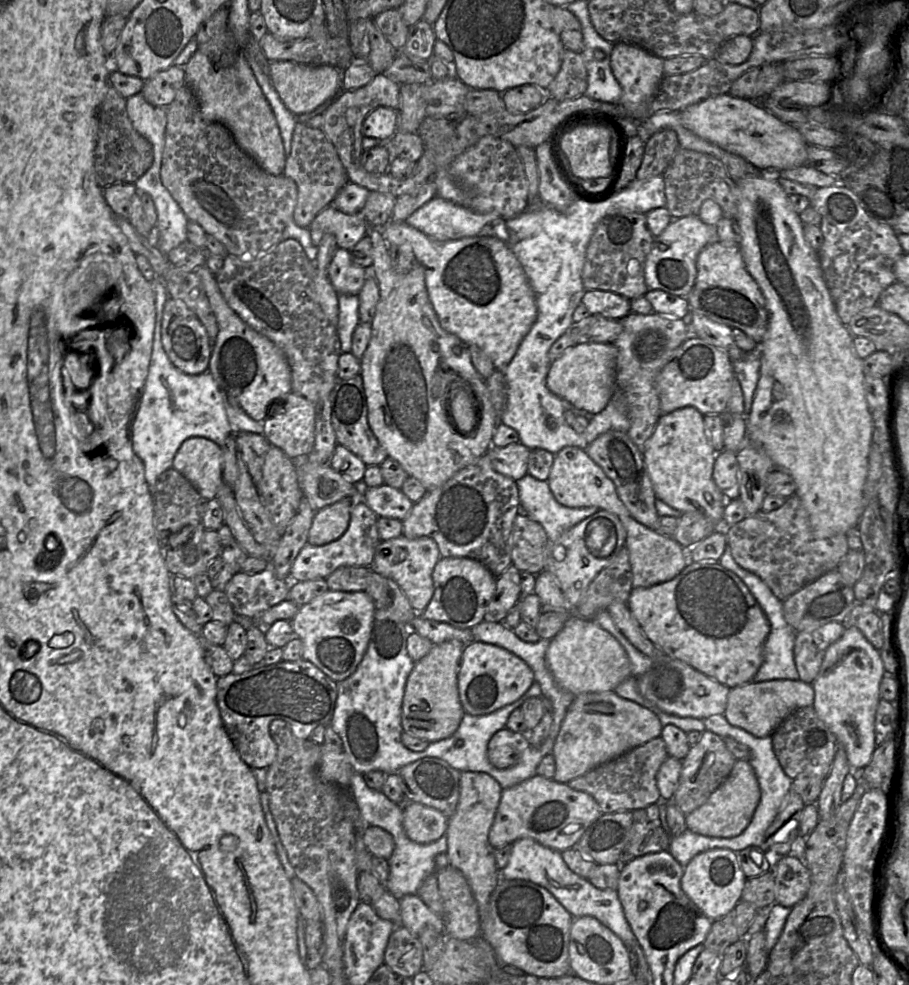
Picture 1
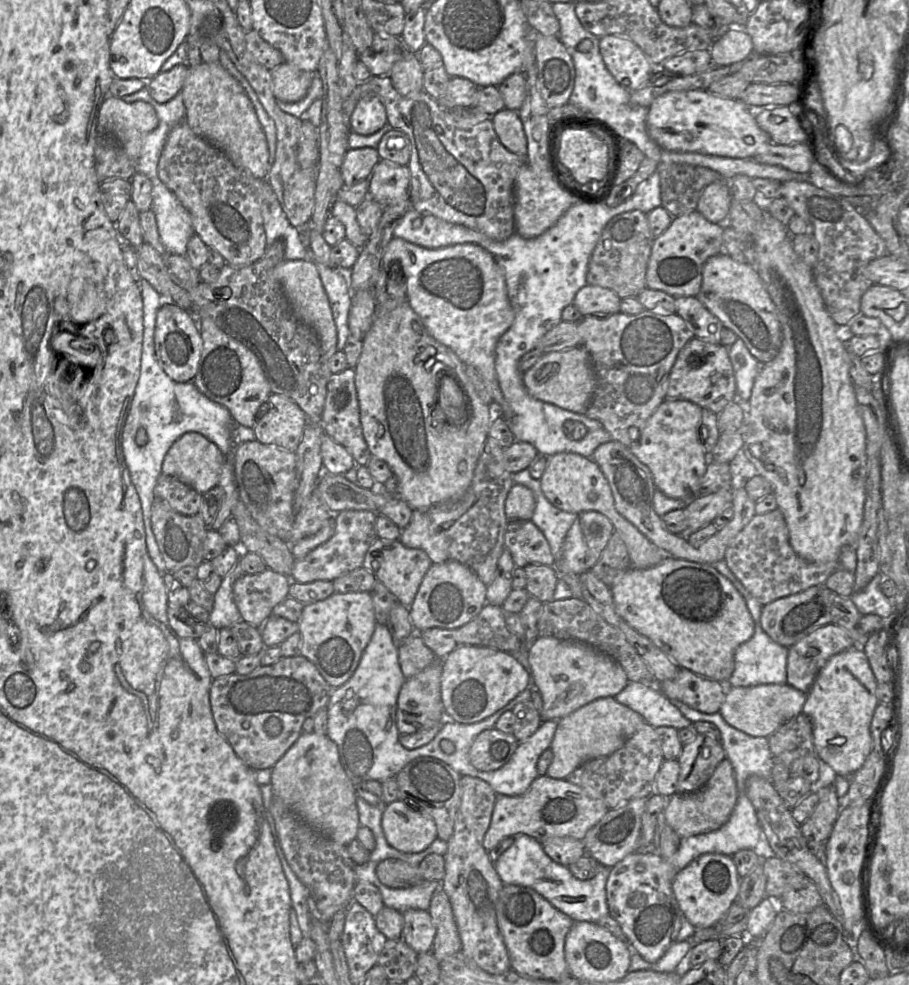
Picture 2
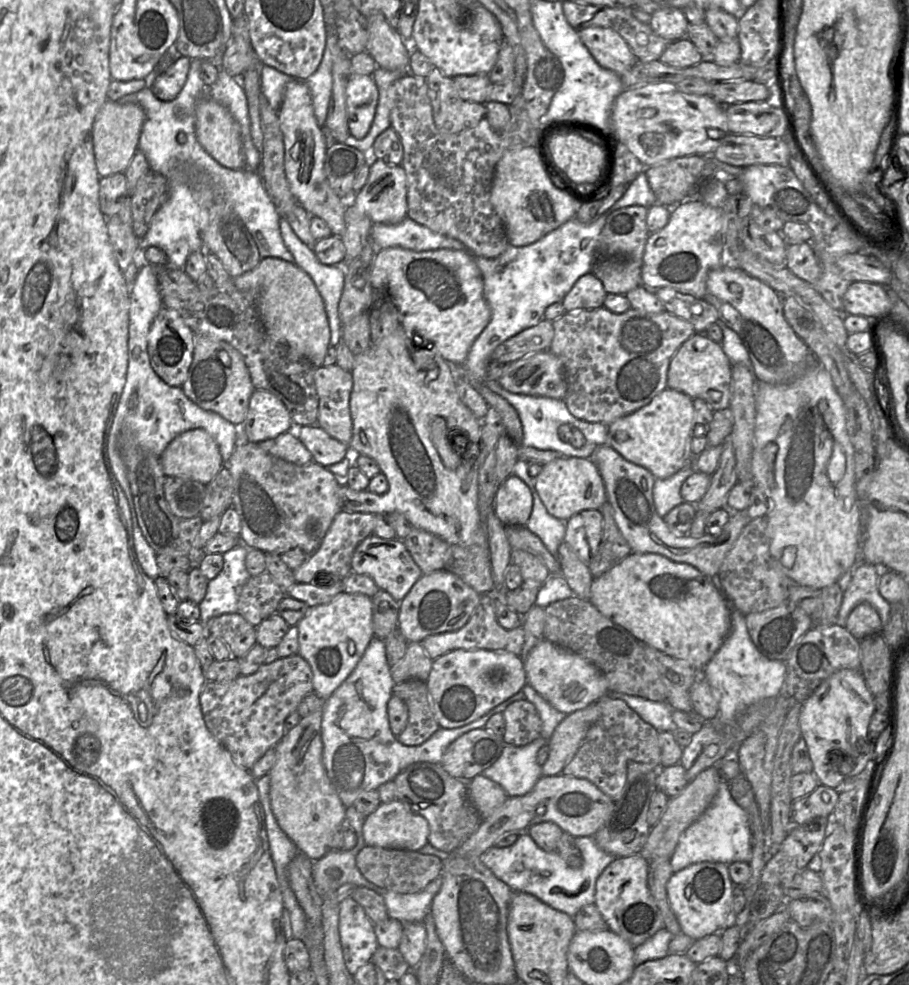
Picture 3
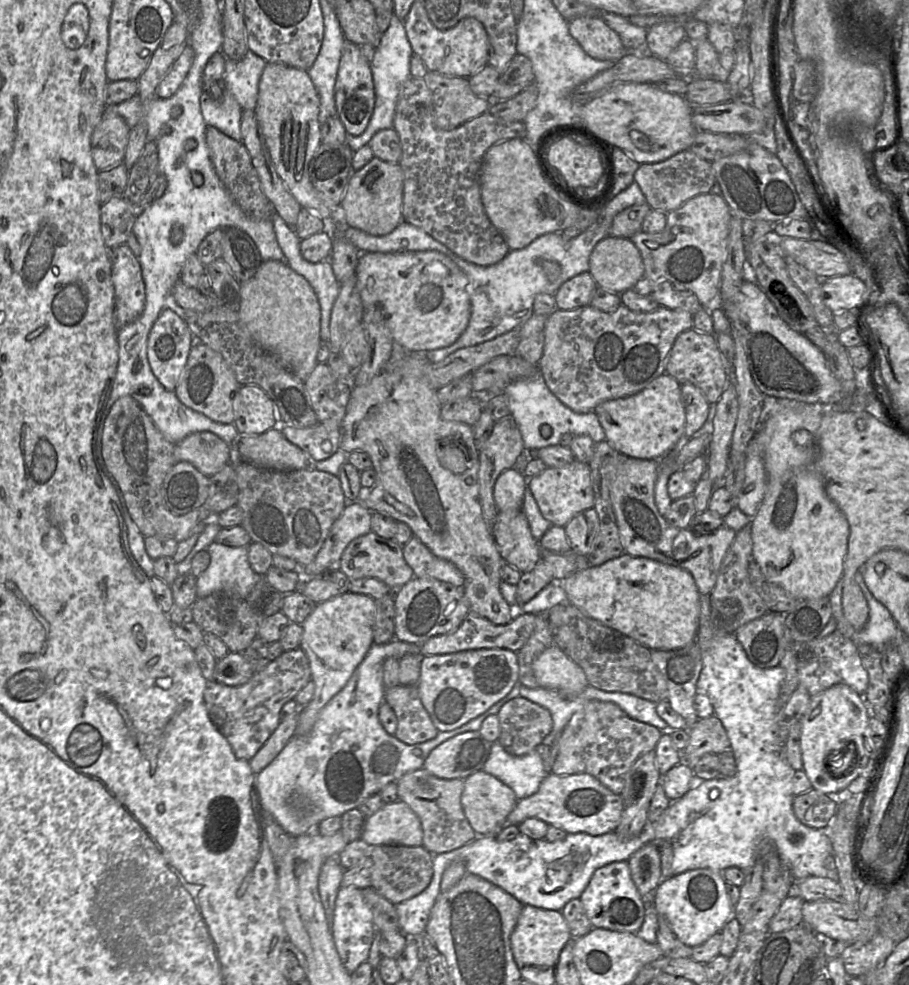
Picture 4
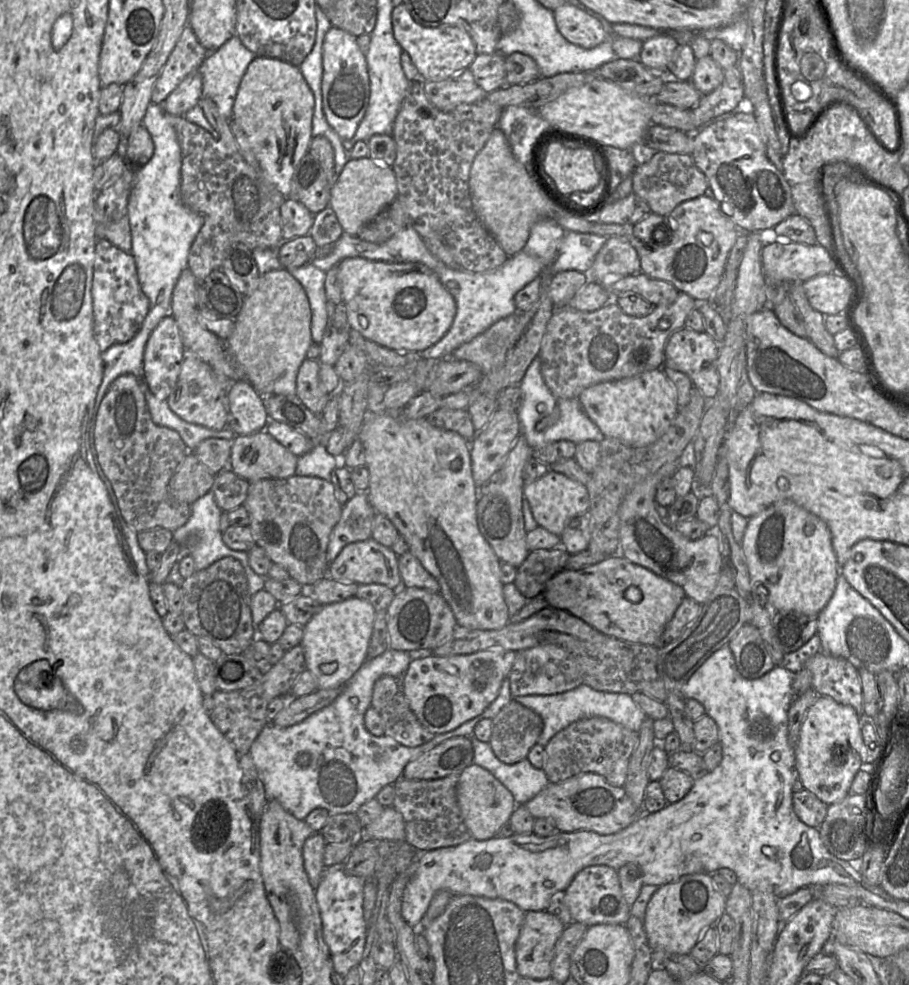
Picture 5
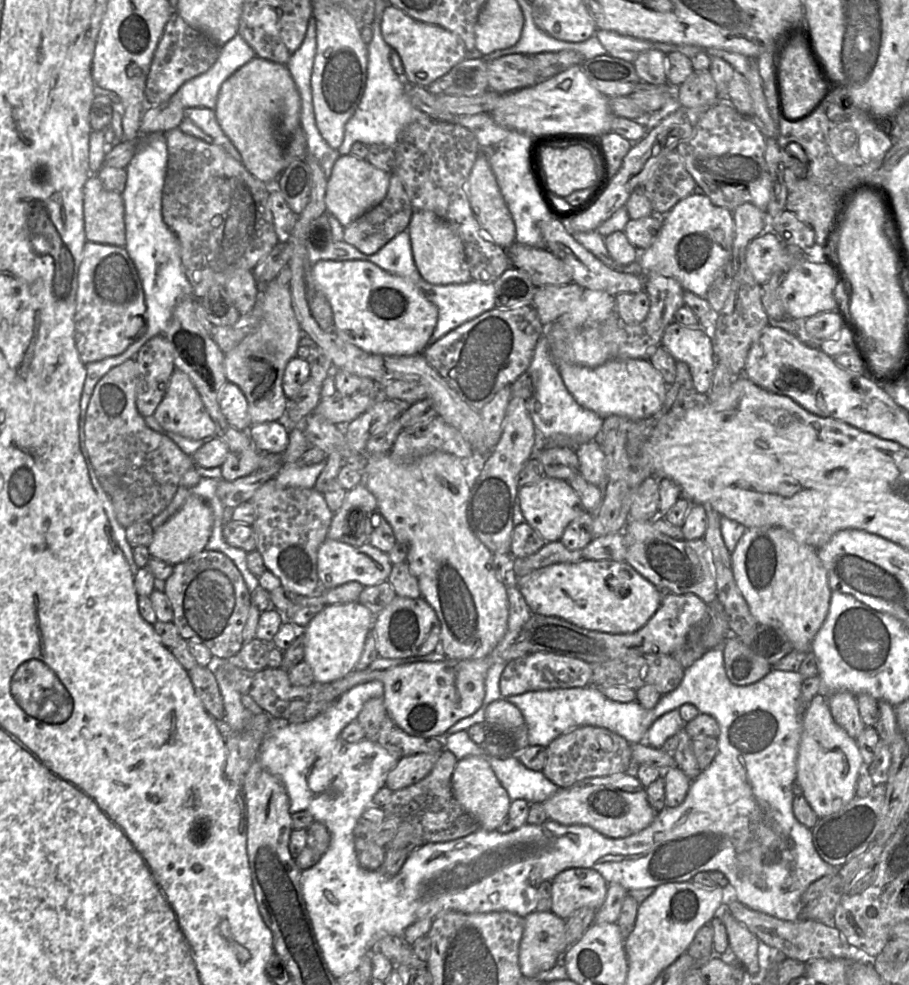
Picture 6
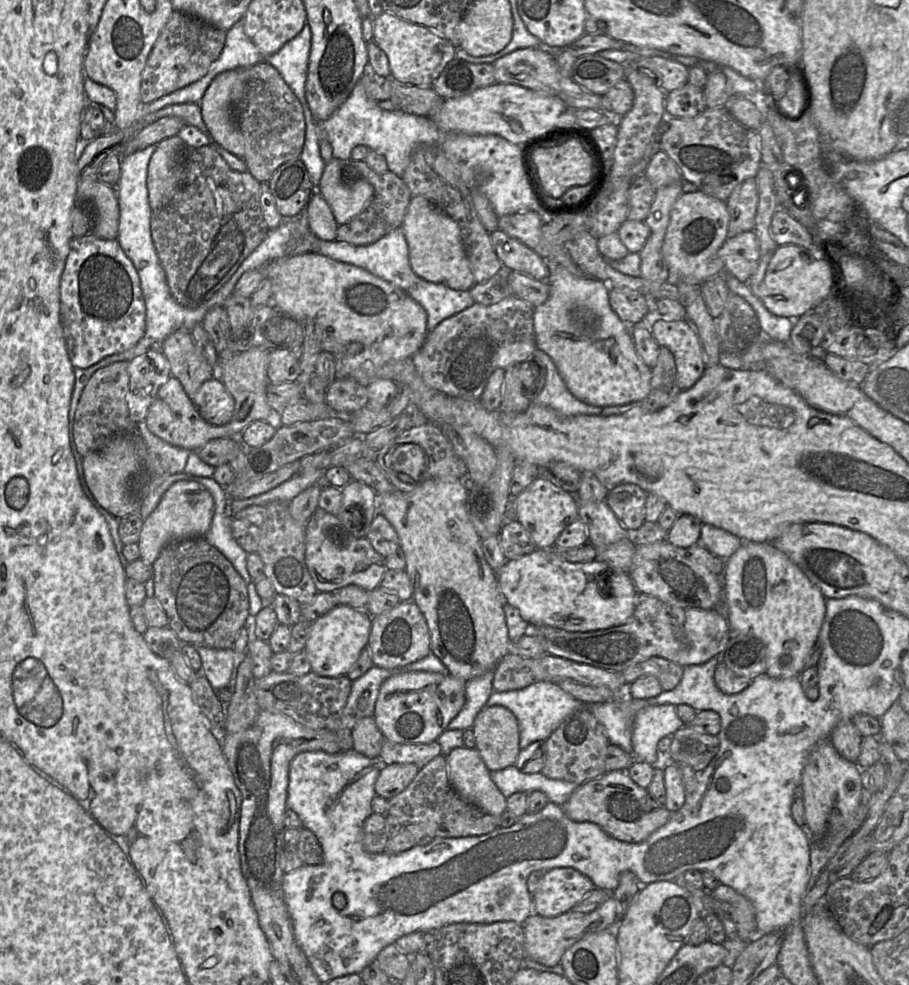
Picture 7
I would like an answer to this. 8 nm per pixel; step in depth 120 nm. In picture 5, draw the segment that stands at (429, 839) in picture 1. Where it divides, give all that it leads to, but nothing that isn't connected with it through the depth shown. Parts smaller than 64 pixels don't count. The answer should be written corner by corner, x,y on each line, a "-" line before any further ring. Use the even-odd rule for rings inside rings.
389,806
382,814
367,825
364,830
364,840
405,840
405,821
400,812

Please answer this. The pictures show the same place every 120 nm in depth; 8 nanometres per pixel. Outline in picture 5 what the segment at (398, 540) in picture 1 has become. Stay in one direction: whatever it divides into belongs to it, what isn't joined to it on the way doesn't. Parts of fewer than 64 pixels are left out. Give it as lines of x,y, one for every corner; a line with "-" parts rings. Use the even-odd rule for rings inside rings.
373,538
346,545
333,562
328,564
327,576
338,582
356,584
382,584
398,591
402,580
398,568
398,556
391,549

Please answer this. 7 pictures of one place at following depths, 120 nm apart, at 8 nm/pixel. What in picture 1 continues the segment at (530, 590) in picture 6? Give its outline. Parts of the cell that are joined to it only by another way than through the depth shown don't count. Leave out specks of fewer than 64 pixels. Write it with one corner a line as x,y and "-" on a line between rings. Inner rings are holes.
718,561
689,562
688,565
673,579
647,588
633,588
627,606
638,621
645,635
665,655
681,660
694,669
704,673
713,680
731,688
752,681
764,659
764,644
770,632
770,624
760,605
749,591
745,583
732,571
724,568

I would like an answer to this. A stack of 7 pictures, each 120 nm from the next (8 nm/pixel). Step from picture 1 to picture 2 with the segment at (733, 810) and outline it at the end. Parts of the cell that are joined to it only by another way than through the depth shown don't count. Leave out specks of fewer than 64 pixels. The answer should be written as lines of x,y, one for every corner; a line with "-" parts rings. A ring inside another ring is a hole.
724,759
701,789
691,793
675,793
668,799
663,810
665,824
670,826
680,838
717,830
729,819
737,796
732,765
729,760

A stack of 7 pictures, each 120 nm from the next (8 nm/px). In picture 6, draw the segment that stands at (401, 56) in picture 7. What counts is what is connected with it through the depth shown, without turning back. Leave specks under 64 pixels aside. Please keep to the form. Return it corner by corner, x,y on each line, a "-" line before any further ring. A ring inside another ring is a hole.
388,5
384,10
381,32
385,42
402,60
405,81
415,86
428,87
468,55
459,36
440,26
417,21
396,6

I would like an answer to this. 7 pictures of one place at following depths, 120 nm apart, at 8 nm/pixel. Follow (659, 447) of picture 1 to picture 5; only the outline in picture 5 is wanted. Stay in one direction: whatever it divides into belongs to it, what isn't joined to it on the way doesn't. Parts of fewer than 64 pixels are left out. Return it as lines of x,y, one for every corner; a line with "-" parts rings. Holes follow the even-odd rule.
663,369
594,384
578,396
583,410
605,437
616,438
624,445
636,448
653,444
667,431
679,410
677,399
676,388

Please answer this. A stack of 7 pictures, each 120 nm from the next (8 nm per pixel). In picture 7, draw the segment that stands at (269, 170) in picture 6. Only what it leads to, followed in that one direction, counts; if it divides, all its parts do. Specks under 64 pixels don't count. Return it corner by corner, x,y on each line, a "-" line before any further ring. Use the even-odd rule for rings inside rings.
237,68
218,74
200,102
202,118
213,141
242,159
245,154
245,142
236,121
235,110
247,91
247,83
243,80
244,69

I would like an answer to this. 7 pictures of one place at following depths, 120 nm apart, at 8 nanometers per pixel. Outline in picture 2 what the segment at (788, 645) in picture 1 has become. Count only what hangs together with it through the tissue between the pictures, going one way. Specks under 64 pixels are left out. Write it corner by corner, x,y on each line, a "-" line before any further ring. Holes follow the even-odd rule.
755,624
753,636
735,651
734,671
726,688
786,684
788,651
774,642
760,624

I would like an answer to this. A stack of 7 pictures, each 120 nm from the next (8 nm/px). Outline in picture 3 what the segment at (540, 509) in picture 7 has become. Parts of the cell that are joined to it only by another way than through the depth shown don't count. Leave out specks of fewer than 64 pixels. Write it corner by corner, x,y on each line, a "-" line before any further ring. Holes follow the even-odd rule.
558,457
548,464
543,465
542,471
534,480
536,491
548,513
562,521
567,521
573,515
584,510
600,510
603,504
607,502
607,493
603,478
596,463
591,458

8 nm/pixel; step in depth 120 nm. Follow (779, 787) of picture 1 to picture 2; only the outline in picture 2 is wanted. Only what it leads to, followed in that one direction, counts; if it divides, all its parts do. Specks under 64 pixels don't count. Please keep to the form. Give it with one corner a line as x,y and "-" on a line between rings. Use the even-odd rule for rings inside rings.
670,701
675,707
679,709
682,715
692,723
704,721
712,723
718,728
721,735
721,744
725,752
726,759
729,760
733,768
733,774
738,793
744,793
746,791
747,780
750,776
758,776
760,778
770,780
771,771
774,765
774,757
769,748
768,738
752,737
732,727
724,720
719,712
714,714
706,714
689,707
681,701

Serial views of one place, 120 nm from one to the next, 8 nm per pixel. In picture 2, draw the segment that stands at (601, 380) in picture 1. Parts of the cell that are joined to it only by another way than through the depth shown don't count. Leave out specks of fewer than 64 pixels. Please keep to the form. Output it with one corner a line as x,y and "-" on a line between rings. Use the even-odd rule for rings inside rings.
583,347
543,354
523,373
522,380
533,398
580,415
585,415
595,388
595,373
591,359

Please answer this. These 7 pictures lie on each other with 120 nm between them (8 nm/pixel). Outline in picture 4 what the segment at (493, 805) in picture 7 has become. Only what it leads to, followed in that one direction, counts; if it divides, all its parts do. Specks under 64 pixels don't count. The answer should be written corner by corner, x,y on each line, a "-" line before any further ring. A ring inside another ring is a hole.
483,770
473,773
464,780
461,805
467,820
479,837
496,837
505,827
506,818
517,801
516,794
509,786

